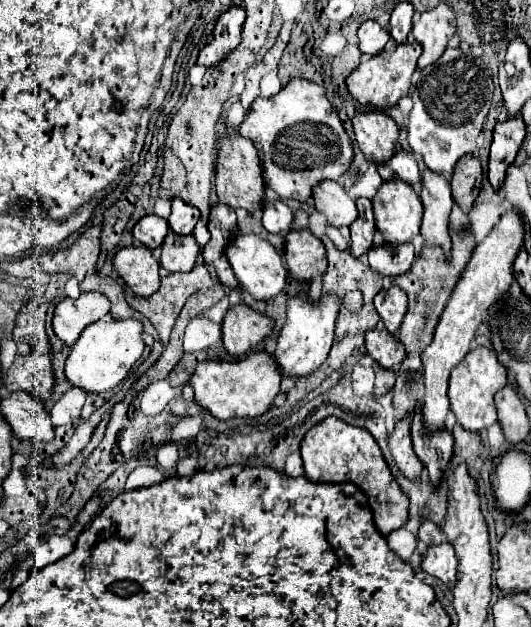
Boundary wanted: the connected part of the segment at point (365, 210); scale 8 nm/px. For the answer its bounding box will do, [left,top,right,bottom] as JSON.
[349,198,375,256]

